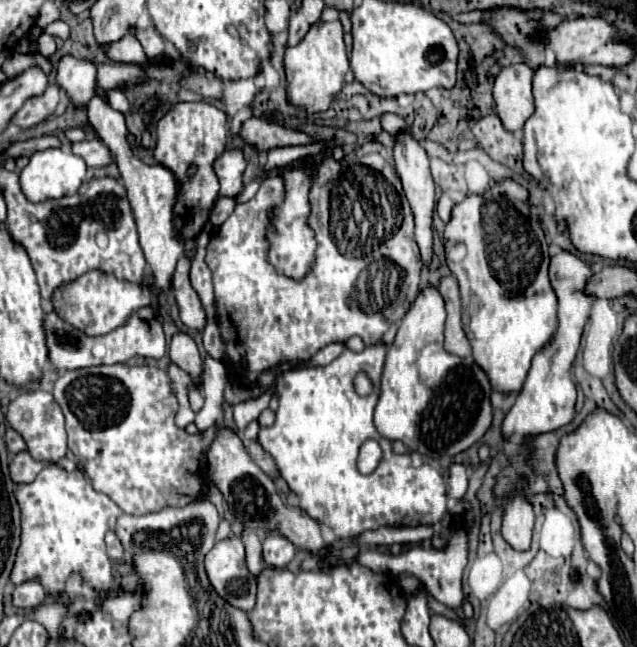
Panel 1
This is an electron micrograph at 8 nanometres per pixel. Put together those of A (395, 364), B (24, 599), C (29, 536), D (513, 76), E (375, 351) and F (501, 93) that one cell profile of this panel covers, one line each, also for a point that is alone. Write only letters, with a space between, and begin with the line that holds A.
A
B
C
D F
E

